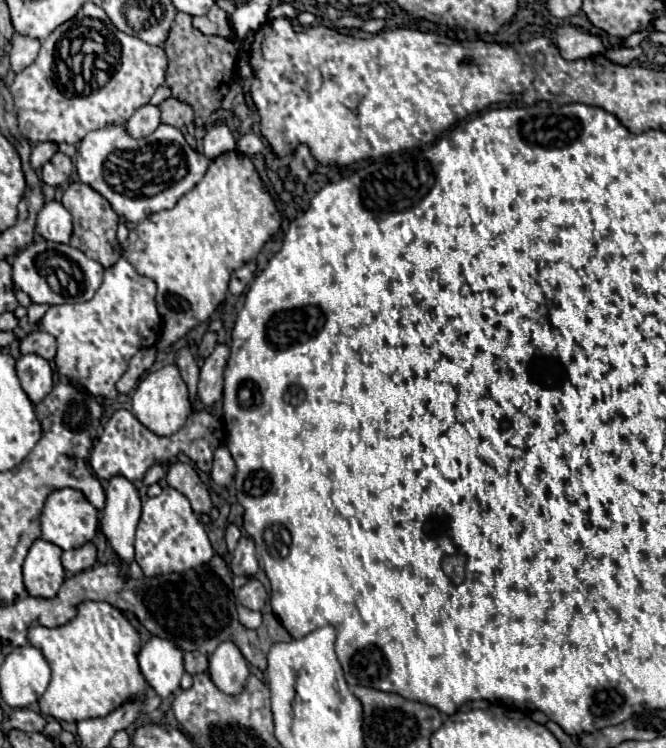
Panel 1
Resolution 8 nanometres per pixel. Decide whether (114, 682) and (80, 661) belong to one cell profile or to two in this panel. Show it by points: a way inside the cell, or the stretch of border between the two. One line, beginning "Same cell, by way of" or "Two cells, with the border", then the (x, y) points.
Same cell, by way of (98, 668)

